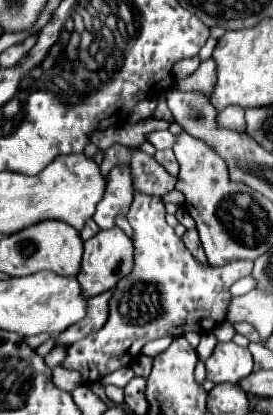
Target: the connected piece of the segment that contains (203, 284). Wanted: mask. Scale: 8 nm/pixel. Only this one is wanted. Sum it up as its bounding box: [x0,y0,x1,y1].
[60,193,252,385]

